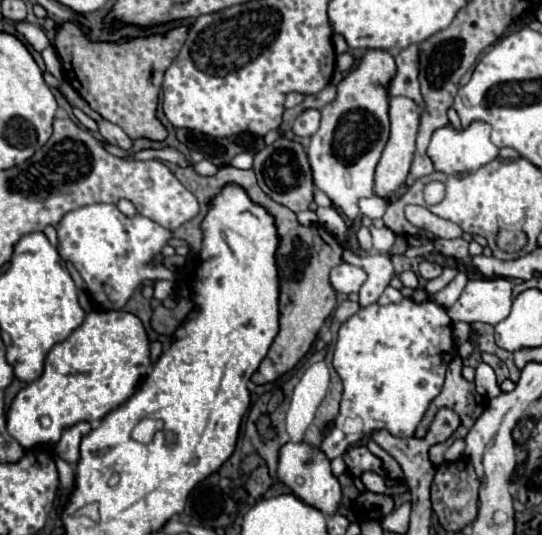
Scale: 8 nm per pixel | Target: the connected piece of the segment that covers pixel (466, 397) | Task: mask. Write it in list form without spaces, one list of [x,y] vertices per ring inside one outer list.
[[[456,356],[456,358],[450,362],[450,366],[448,366],[448,370],[446,370],[444,388],[442,388],[442,392],[432,400],[432,404],[430,404],[428,410],[436,410],[436,408],[442,408],[442,406],[452,408],[452,410],[460,416],[462,424],[460,424],[460,428],[458,428],[446,442],[436,444],[436,446],[430,448],[430,460],[432,460],[432,464],[436,464],[436,466],[442,464],[444,452],[448,450],[448,446],[450,446],[454,440],[466,438],[468,430],[474,426],[474,422],[478,420],[480,412],[482,412],[484,406],[486,406],[486,398],[476,392],[474,382],[464,380],[460,356]]]

